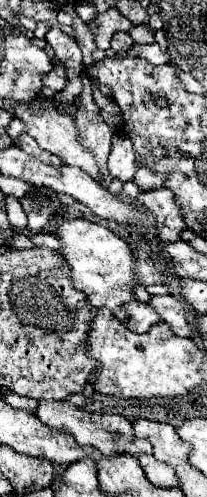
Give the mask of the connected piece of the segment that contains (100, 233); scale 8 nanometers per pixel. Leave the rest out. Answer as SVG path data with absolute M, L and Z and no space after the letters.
M85 219L59 223L55 229L55 235L63 241L61 253L65 257L67 267L71 269L71 279L73 279L75 289L87 293L91 305L107 307L117 319L127 321L129 315L125 311L125 303L135 301L133 287L139 285L135 269L133 269L135 261L133 261L131 247L107 227L85 221Z

